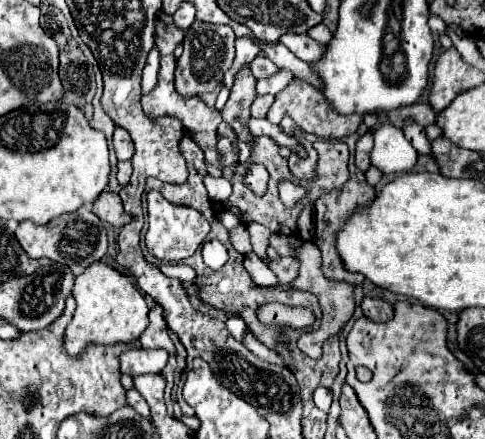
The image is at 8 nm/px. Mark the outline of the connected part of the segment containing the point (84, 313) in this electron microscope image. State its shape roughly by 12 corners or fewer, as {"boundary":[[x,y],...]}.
{"boundary":[[103,262],[75,278],[63,350],[137,340],[149,308]]}

